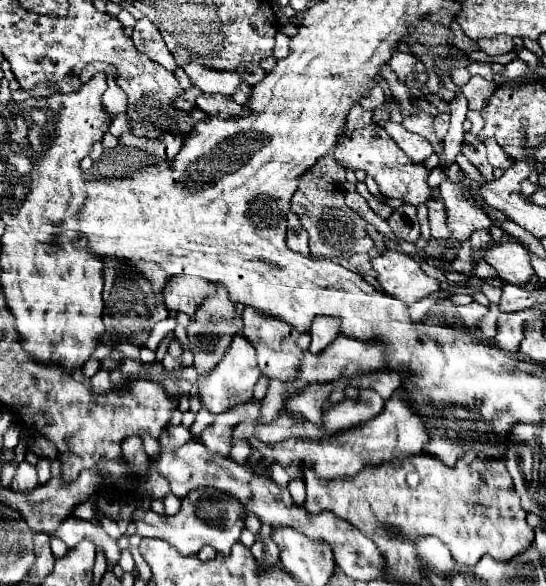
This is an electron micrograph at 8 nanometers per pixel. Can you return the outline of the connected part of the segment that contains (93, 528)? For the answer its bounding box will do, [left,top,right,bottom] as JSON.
[55,518,119,566]

